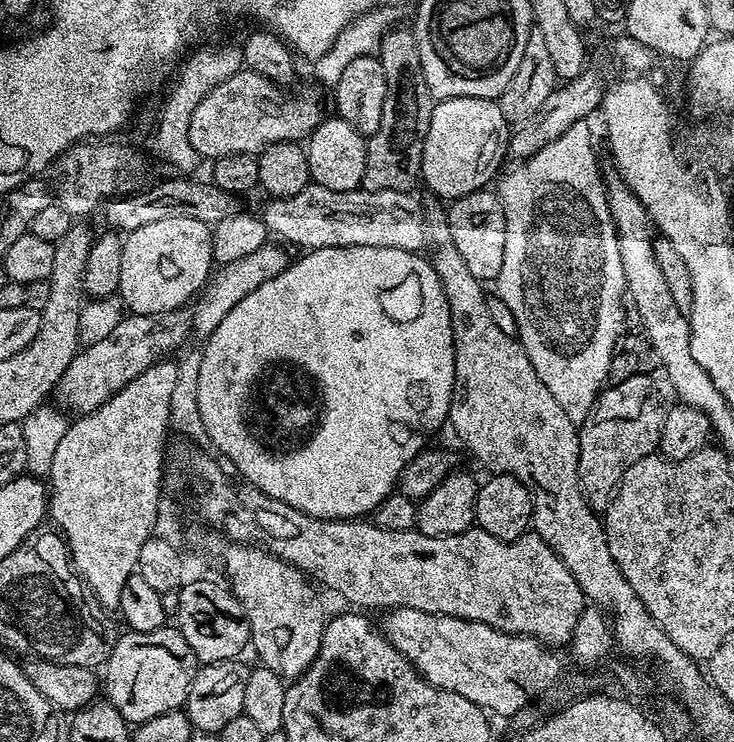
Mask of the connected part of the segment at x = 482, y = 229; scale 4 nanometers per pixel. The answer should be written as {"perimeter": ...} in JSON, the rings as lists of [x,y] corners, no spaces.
{"perimeter":[[[481,190],[451,201],[446,208],[454,247],[462,254],[470,274],[481,282],[494,282],[502,270],[502,254],[506,254],[506,214],[495,191]]]}

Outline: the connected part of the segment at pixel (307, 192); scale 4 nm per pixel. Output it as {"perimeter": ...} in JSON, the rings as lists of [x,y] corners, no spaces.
{"perimeter":[[[310,182],[290,198],[269,199],[262,211],[262,219],[273,237],[281,236],[276,238],[289,240],[284,242],[297,244],[300,250],[386,246],[419,253],[425,247],[424,209],[421,201],[416,201],[412,195],[411,191],[398,190],[326,190],[326,186]]]}

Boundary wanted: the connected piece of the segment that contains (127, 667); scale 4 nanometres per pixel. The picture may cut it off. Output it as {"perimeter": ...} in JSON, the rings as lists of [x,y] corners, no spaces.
{"perimeter":[[[165,626],[149,632],[125,633],[117,635],[114,650],[102,668],[102,692],[108,695],[107,703],[113,704],[132,726],[158,718],[158,714],[183,709],[188,703],[198,661],[179,628]]]}

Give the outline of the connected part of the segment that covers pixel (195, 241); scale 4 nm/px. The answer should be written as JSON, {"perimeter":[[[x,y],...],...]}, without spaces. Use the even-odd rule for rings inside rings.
{"perimeter":[[[167,216],[158,222],[149,222],[147,226],[138,226],[138,230],[124,236],[118,296],[123,307],[133,316],[161,316],[164,312],[173,312],[175,308],[184,308],[187,300],[191,301],[207,284],[213,271],[211,227],[198,222],[198,218]]]}

